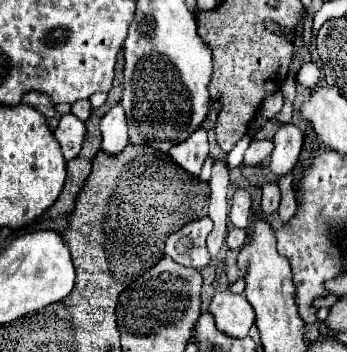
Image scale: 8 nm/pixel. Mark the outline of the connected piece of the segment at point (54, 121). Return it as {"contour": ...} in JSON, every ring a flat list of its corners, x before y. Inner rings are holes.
{"contour":[[25,93,25,97,23,97,21,103,37,109,37,111,47,119,47,125,49,125,51,131,57,129,61,115,55,111,55,107,53,107,53,103,49,101,47,95,43,95,43,93]]}

